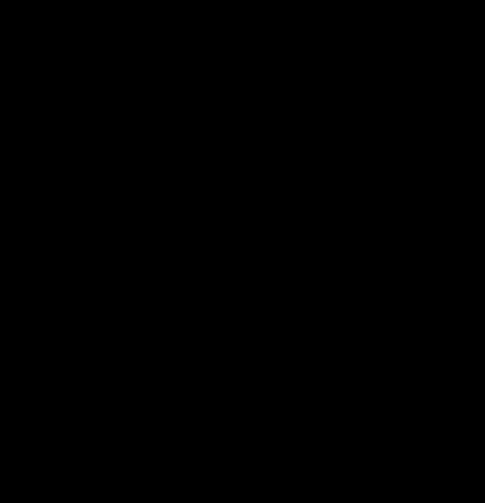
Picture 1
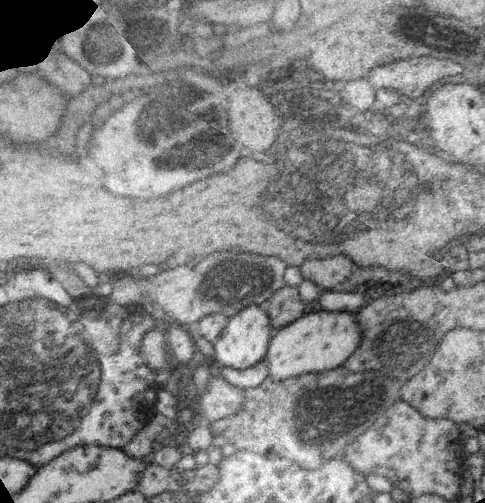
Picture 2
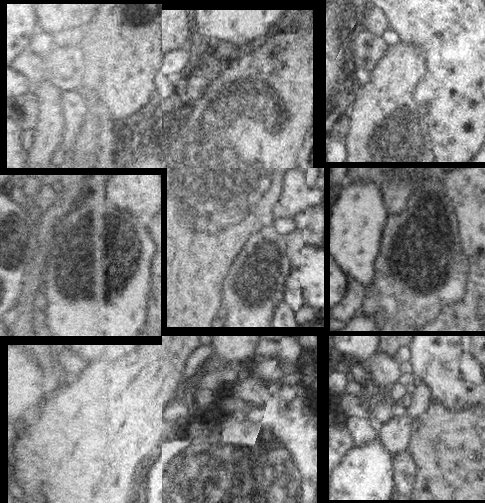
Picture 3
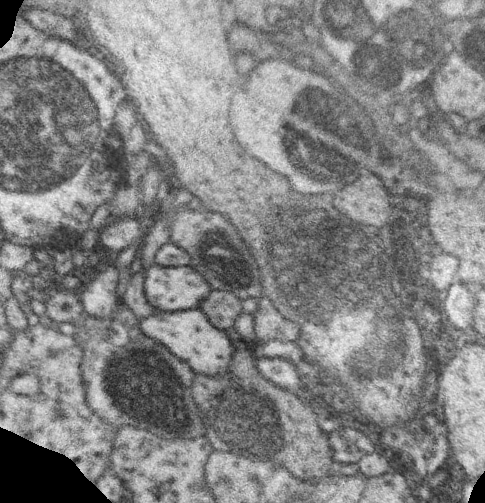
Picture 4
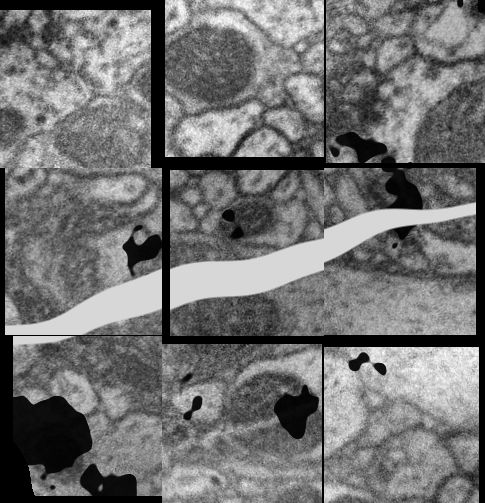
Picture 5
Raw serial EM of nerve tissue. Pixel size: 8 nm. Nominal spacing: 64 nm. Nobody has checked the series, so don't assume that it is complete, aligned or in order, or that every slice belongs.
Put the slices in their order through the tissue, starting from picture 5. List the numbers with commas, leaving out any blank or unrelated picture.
5, 4, 3, 2

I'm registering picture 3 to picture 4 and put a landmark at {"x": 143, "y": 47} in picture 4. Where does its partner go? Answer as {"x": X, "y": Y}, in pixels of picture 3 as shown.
{"x": 112, "y": 456}

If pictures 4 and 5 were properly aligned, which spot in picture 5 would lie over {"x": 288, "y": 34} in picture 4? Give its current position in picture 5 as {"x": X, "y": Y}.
{"x": 375, "y": 458}

